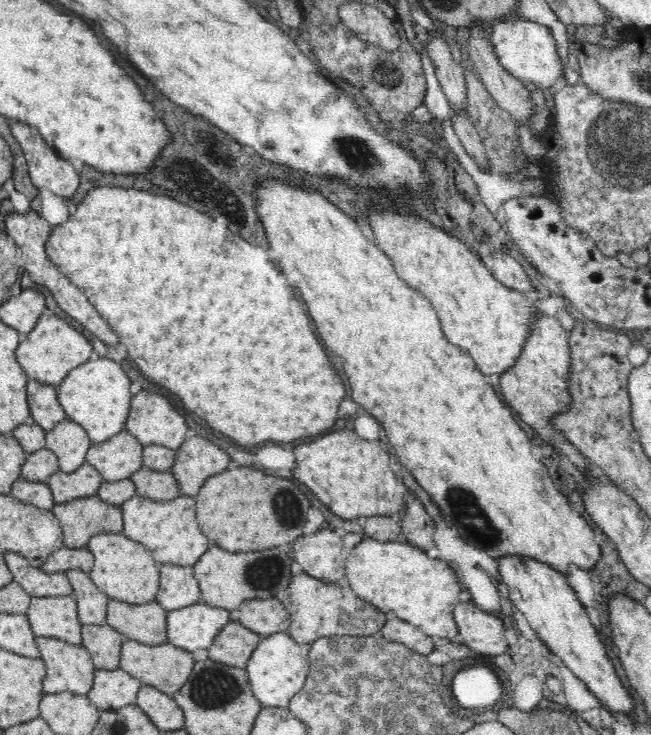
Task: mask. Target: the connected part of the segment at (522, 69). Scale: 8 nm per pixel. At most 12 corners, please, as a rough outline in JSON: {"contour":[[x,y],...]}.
{"contour":[[494,24],[500,66],[542,91],[565,83],[548,27]]}

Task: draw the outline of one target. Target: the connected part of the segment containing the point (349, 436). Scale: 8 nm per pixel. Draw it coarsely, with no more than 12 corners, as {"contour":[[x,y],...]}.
{"contour":[[352,430],[294,448],[294,478],[348,522],[398,512],[406,486]]}

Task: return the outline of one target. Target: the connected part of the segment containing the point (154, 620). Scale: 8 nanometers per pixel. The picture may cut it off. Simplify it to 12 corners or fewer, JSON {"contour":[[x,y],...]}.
{"contour":[[108,600],[106,624],[160,645],[167,610],[156,601]]}

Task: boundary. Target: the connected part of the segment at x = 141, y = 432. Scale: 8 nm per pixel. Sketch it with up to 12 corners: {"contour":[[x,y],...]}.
{"contour":[[164,396],[132,397],[125,430],[143,446],[175,451],[189,429]]}

